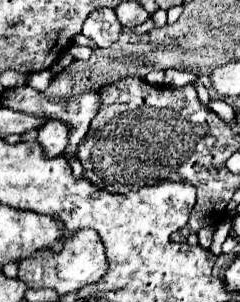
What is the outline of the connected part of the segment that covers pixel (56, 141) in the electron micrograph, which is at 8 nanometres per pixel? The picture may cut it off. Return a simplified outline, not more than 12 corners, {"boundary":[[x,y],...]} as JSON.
{"boundary":[[46,122],[38,130],[44,156],[60,156],[66,128]]}

